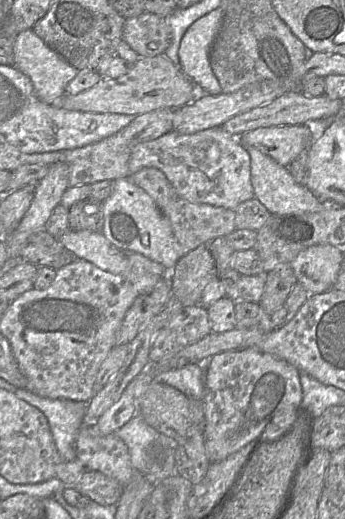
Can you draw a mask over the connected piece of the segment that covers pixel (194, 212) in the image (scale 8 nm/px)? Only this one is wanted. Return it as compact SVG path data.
M155 167L142 168L130 177L137 186L142 188L155 201L161 212L169 219L174 235L184 254L212 239L226 237L236 229L236 214L232 209L204 203L192 203L183 199L177 194L166 175Z

